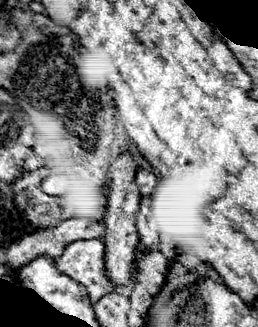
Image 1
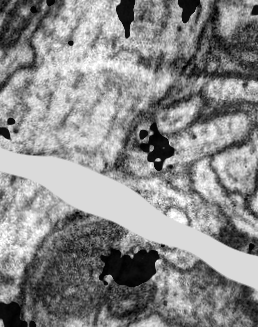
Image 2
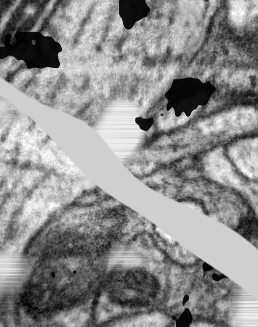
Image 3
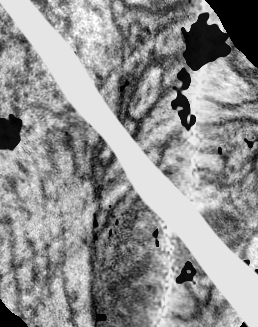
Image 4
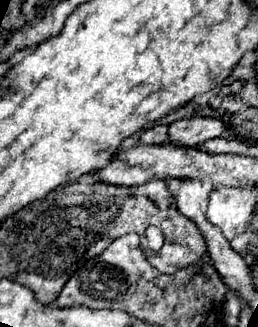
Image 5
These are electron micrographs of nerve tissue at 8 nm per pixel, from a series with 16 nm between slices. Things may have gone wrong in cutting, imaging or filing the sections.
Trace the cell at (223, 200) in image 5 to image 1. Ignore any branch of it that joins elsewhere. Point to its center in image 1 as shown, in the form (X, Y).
(84, 261)

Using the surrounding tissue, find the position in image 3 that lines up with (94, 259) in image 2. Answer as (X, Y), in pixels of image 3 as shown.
(93, 246)

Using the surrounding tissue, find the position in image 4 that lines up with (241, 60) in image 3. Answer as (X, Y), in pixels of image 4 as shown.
(163, 27)

